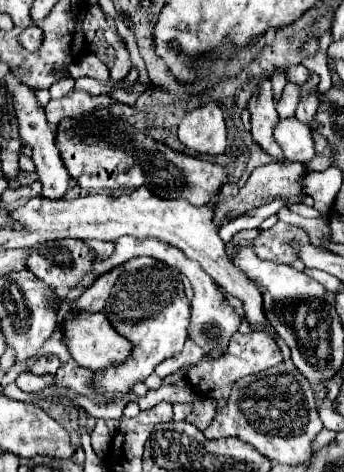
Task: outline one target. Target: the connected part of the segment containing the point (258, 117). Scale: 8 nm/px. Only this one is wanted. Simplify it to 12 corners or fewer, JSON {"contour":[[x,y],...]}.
{"contour":[[271,82],[249,100],[251,134],[259,148],[283,162],[273,138],[279,122]]}

